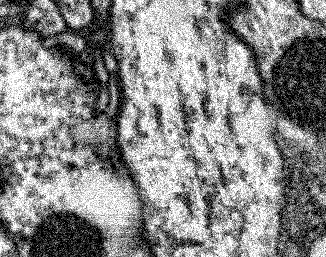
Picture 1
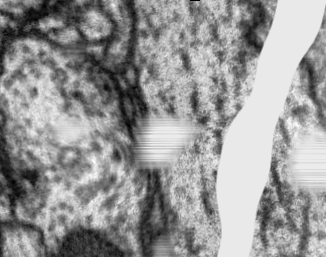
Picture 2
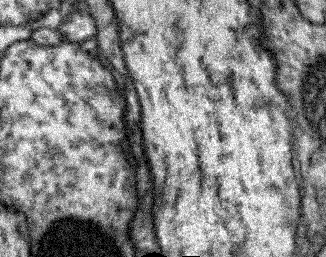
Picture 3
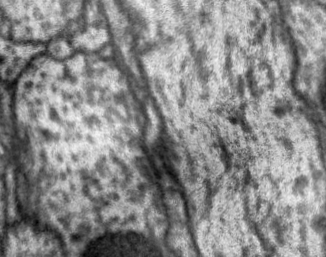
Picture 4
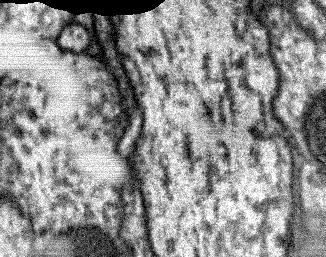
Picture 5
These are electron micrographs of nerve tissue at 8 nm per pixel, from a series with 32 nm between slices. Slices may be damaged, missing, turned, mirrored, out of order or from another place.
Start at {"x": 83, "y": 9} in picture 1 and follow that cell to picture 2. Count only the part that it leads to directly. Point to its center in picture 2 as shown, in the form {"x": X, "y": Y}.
{"x": 94, "y": 24}

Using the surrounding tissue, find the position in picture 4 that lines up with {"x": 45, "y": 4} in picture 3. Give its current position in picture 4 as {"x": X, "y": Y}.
{"x": 63, "y": 15}

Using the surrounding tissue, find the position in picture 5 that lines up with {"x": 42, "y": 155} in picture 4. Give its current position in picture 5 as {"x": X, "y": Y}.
{"x": 11, "y": 150}

